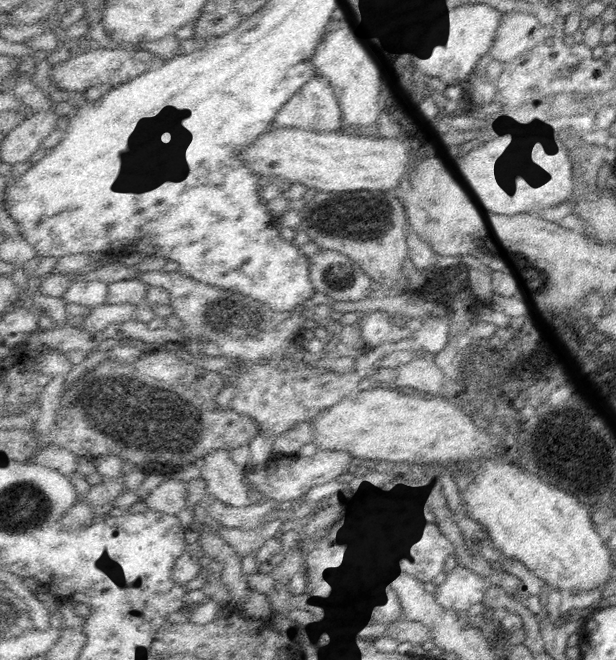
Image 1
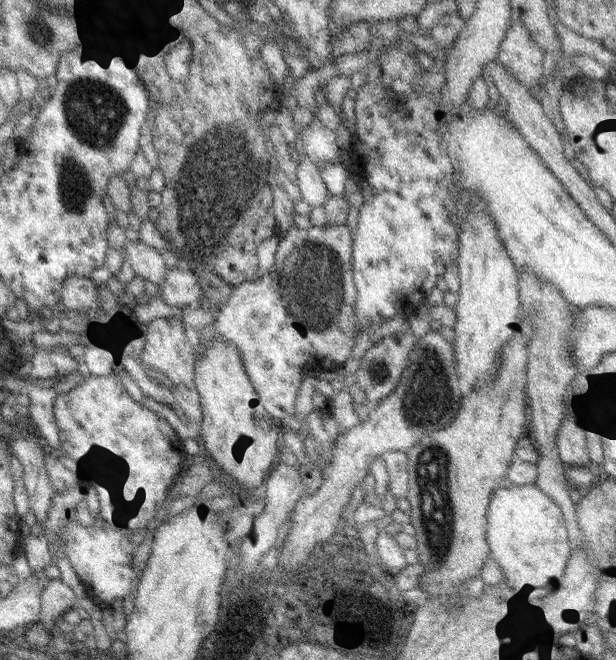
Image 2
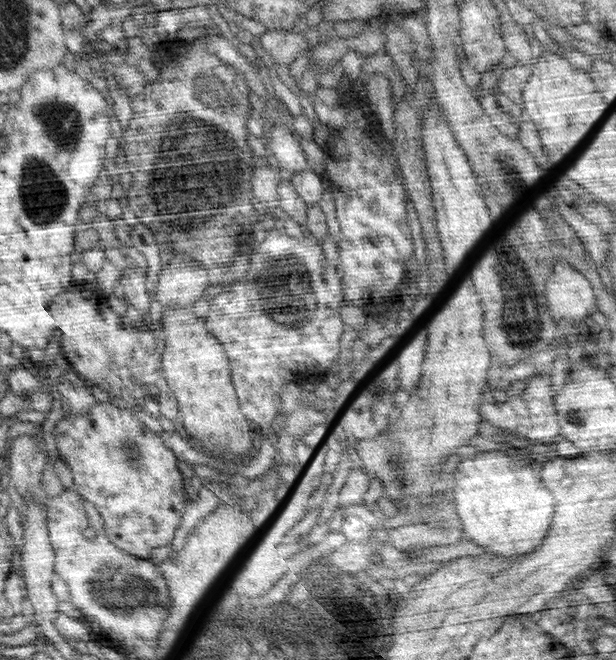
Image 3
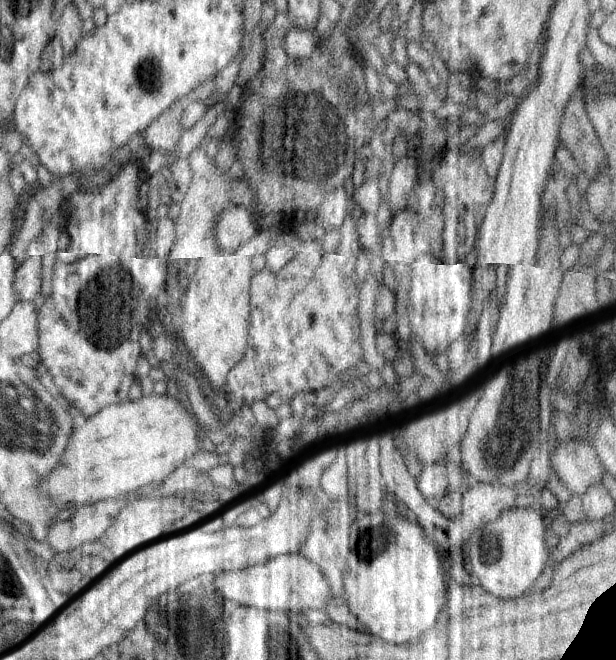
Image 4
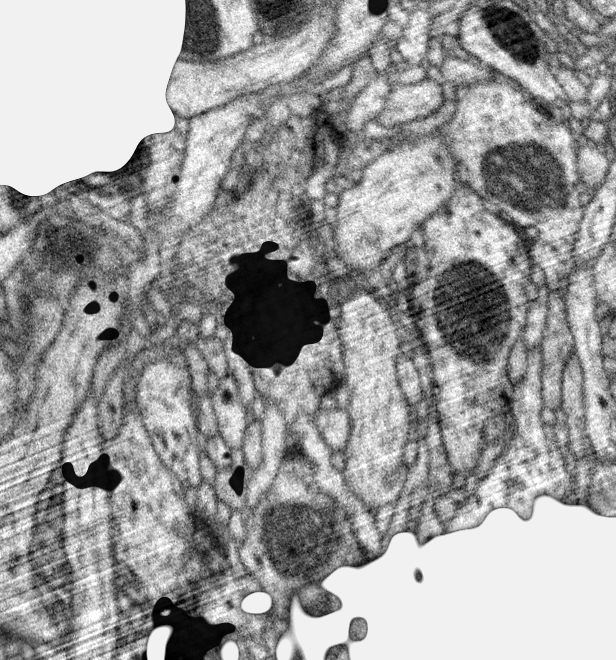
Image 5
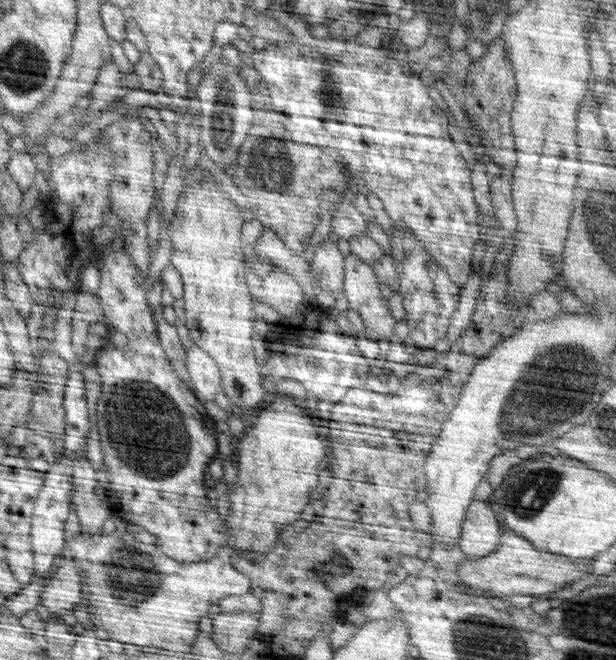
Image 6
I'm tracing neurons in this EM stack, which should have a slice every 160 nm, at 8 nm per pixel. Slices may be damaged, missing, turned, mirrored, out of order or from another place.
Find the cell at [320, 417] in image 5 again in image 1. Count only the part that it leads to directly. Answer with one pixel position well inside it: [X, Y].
[226, 480]

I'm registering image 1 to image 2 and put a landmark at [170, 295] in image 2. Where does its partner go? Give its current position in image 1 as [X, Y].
[217, 469]

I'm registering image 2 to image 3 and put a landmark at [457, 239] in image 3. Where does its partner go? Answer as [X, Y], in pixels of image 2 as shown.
[472, 232]

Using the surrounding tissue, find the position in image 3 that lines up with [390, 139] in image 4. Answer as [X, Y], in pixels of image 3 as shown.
[273, 106]

